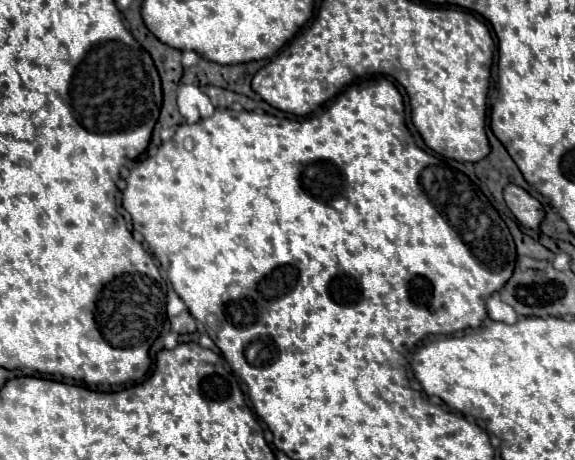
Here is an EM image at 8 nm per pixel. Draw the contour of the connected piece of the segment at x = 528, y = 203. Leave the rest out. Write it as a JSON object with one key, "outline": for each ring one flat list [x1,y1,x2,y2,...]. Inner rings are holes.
{"outline":[[508,184,504,188,504,200,524,228,538,228,546,216,544,206,516,184]]}

